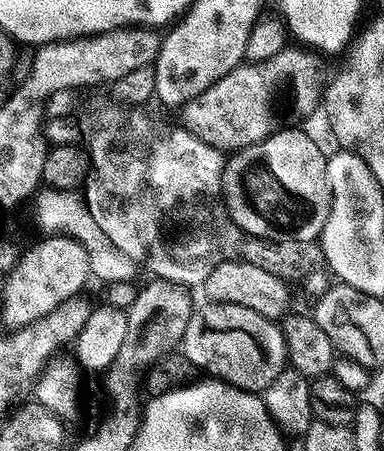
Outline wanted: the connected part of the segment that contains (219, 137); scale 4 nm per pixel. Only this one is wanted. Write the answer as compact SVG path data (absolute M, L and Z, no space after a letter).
M243 62L235 70L223 74L219 82L215 82L203 94L188 100L180 109L184 131L189 132L195 138L207 142L207 146L215 146L226 154L232 154L240 149L249 148L266 140L272 132L280 132L281 129L293 126L295 116L295 90L291 84L291 78L281 76L277 68L271 68L271 64L263 62Z

